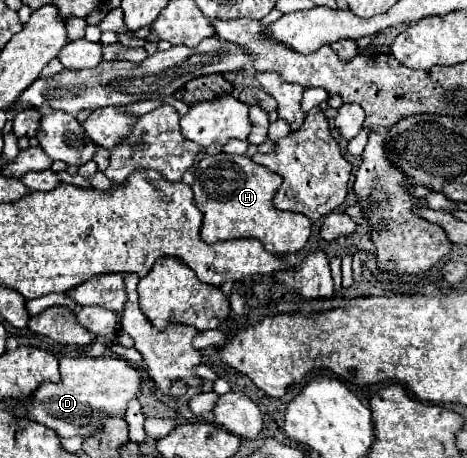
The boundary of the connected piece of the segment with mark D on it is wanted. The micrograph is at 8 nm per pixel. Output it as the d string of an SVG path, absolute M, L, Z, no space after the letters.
M62 355L60 357L60 373L62 373L60 383L50 383L50 381L40 383L40 387L34 389L34 393L28 397L28 401L22 407L28 413L26 415L28 419L38 421L38 423L42 423L46 427L52 427L58 433L58 437L74 437L74 435L88 437L88 435L92 435L94 431L100 429L100 421L106 415L124 415L126 403L132 397L138 395L140 379L142 379L142 373L138 369L128 365L124 359L116 359L116 357Z

